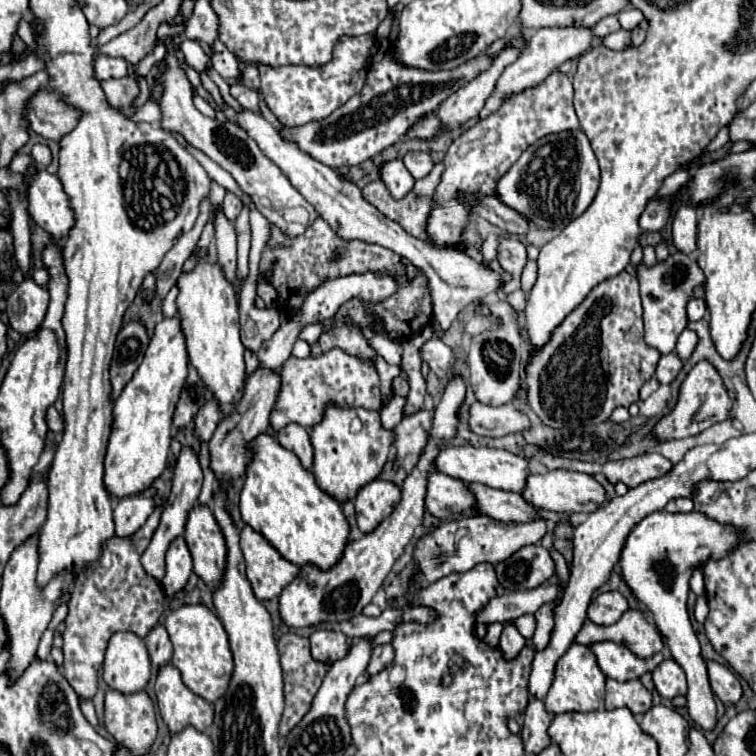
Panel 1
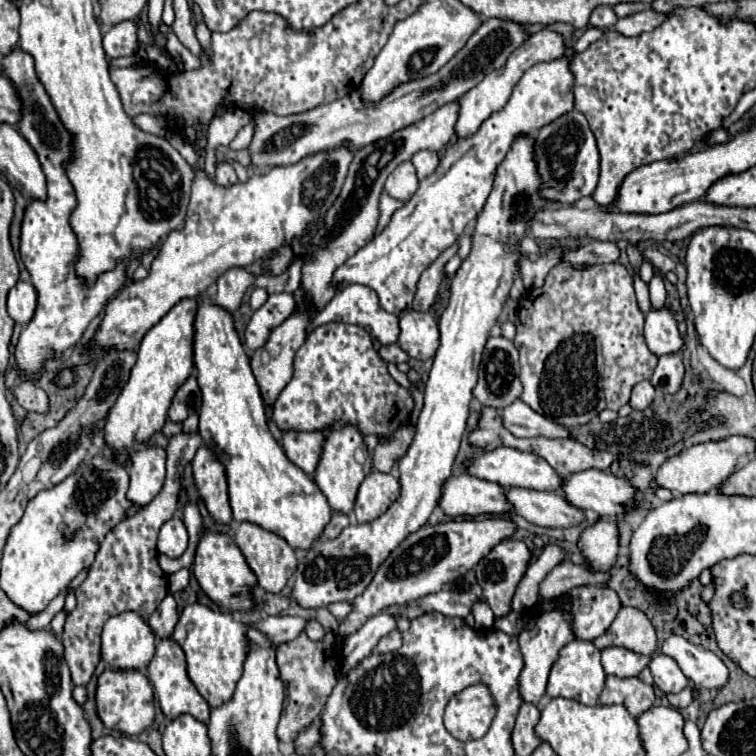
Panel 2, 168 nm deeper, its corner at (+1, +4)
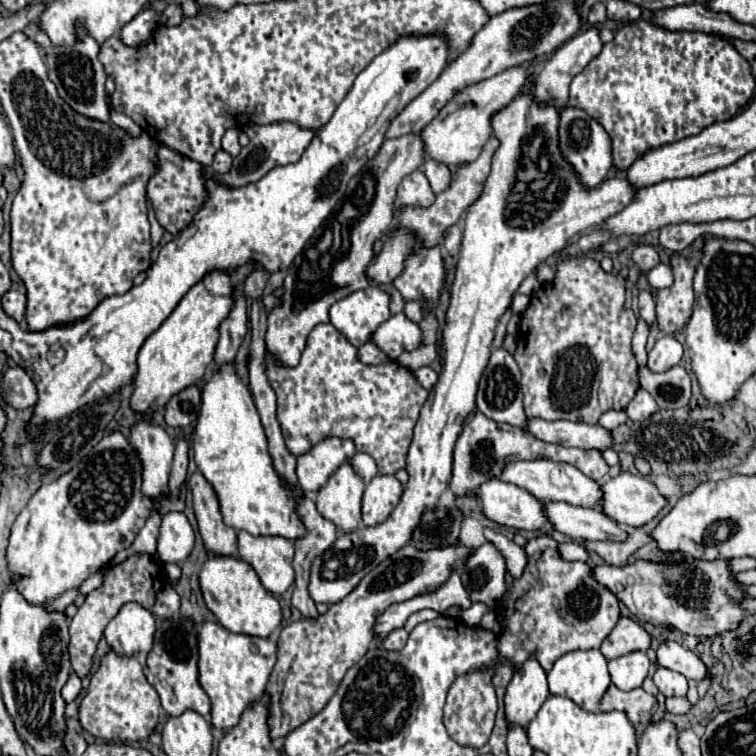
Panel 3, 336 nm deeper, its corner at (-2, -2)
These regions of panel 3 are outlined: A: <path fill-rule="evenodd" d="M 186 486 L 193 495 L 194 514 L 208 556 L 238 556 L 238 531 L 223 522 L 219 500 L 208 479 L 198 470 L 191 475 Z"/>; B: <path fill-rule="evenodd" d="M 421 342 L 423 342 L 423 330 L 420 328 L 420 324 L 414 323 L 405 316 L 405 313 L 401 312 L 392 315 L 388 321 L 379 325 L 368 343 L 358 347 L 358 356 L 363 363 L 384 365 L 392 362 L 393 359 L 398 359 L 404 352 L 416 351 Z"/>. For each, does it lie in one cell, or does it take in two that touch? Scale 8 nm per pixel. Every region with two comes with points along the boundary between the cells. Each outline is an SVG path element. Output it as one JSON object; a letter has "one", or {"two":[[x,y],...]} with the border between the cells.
{"A":"one","B":{"two":[[370,340],[381,348],[392,359]]}}

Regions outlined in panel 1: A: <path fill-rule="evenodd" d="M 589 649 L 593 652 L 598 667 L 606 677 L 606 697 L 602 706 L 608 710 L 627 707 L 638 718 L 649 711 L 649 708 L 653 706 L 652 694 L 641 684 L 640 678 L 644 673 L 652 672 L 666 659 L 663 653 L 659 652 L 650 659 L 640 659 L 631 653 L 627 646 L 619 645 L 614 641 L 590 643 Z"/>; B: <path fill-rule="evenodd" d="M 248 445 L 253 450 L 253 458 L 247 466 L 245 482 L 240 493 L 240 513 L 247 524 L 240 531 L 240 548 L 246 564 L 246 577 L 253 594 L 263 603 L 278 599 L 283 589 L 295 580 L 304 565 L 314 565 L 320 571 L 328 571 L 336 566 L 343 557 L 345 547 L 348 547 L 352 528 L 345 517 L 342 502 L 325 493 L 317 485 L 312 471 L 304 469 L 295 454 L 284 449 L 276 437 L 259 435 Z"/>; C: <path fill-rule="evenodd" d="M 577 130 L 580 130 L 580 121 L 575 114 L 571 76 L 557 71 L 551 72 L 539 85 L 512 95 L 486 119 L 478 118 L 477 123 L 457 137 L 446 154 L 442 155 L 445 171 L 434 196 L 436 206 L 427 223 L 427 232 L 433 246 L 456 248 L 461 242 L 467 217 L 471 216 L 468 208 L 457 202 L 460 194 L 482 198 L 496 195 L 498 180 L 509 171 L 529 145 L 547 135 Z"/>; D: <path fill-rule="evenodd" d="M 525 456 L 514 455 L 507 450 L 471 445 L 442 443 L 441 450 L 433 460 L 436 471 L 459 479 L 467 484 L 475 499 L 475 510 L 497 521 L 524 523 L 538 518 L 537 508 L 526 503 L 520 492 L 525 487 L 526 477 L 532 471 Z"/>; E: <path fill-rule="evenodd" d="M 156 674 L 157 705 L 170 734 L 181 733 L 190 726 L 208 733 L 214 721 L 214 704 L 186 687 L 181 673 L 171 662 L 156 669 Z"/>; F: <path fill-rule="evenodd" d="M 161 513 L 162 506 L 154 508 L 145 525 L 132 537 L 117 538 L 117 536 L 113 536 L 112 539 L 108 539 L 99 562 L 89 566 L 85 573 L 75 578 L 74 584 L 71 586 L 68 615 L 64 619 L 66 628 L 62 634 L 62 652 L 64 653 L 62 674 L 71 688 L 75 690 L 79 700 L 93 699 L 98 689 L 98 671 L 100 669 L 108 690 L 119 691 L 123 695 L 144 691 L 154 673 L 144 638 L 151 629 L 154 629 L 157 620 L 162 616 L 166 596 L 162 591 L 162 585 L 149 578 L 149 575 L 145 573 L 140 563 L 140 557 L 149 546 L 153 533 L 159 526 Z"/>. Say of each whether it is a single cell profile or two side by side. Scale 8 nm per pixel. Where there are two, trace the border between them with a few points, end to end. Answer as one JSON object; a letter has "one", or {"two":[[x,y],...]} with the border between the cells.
{"A":{"two":[[606,678],[609,677],[622,681],[632,678],[639,679]]},"B":{"two":[[247,525],[256,530],[284,558],[293,562],[299,568]]},"C":"one","D":{"two":[[467,484],[469,482],[478,482],[493,488],[519,493]]},"E":"one","F":{"two":[[143,638],[133,632],[117,631],[106,644],[101,668]]}}

